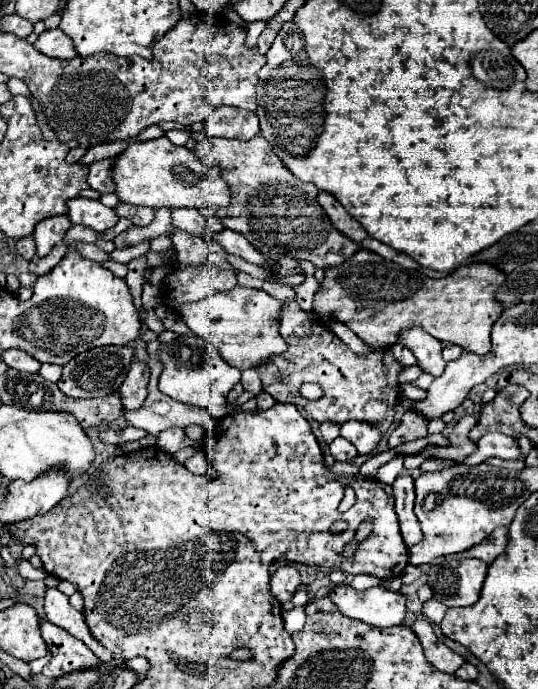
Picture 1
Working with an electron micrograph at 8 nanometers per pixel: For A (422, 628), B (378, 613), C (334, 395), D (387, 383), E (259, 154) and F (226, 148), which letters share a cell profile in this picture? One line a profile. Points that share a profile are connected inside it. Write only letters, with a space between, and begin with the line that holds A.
A
B
C D
E F

